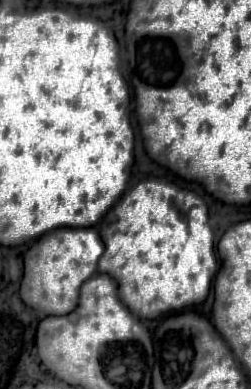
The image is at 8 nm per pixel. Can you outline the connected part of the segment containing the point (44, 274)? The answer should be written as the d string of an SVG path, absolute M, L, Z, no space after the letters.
M53 229L37 239L25 253L25 275L21 299L27 307L43 315L69 315L79 303L81 285L97 273L97 261L105 245L97 229Z

